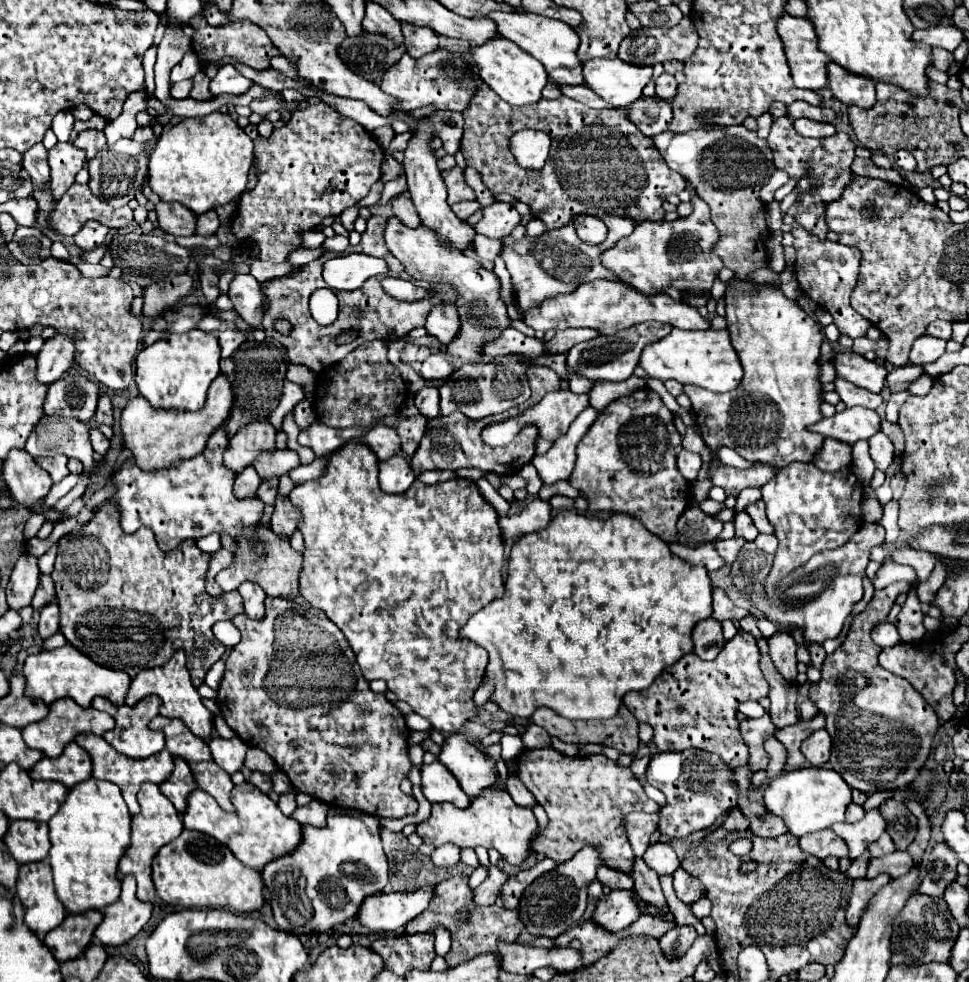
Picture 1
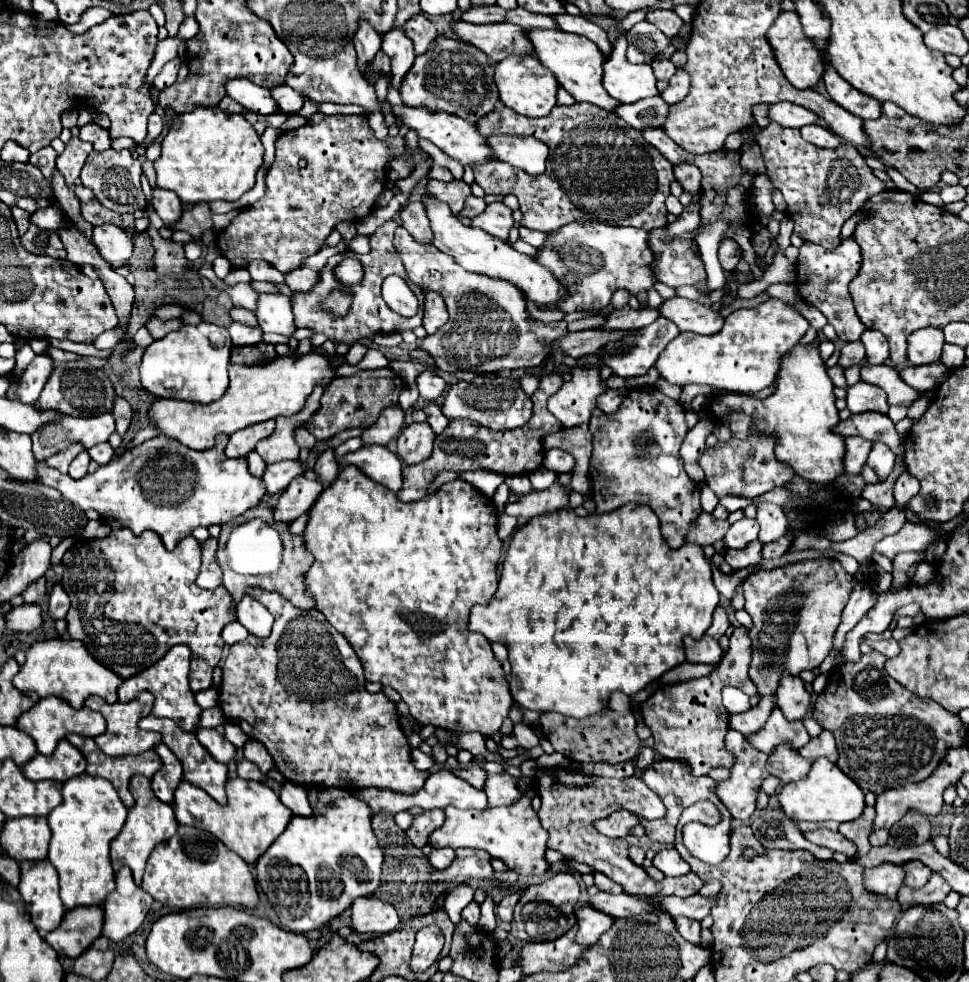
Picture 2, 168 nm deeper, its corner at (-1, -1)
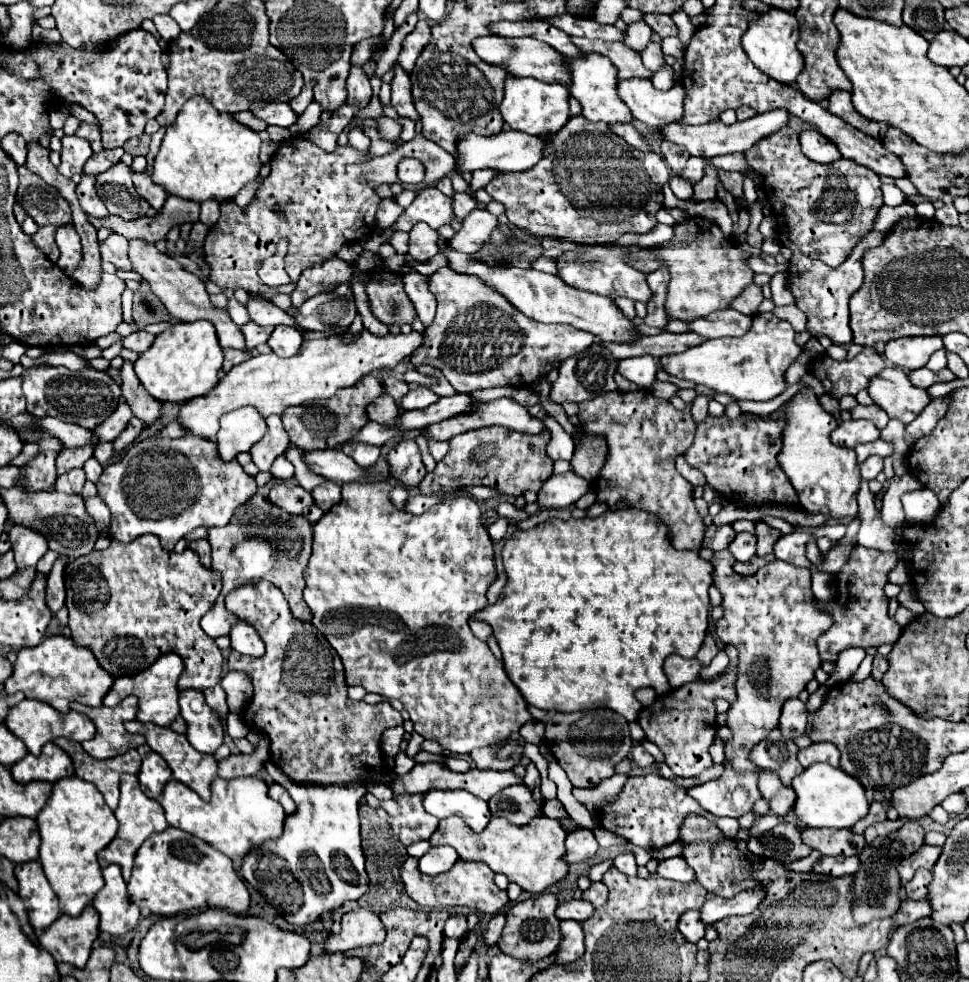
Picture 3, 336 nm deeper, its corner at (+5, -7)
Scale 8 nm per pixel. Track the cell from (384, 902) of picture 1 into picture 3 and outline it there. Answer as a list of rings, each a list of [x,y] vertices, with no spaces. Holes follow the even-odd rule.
[[[353,910],[343,914],[339,938],[327,938],[325,952],[345,952],[357,946],[379,944],[385,940],[385,928],[377,914],[369,910]]]

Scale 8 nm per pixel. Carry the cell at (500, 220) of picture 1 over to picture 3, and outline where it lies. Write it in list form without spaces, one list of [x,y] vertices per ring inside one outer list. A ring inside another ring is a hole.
[[[473,210],[463,222],[461,230],[449,240],[449,244],[457,252],[477,252],[485,246],[485,242],[491,238],[491,232],[497,228],[497,216],[493,216],[489,210]]]

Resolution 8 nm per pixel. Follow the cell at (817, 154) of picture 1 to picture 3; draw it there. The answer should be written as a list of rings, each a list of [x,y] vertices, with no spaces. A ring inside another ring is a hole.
[[[789,126],[753,144],[753,148],[745,152],[745,160],[761,176],[761,188],[771,204],[773,218],[777,222],[777,238],[783,246],[789,246],[791,250],[801,250],[805,256],[817,258],[827,266],[835,268],[849,256],[849,252],[863,238],[863,234],[873,230],[875,214],[883,206],[881,182],[873,170],[849,158],[841,158],[833,164],[813,164],[813,160],[809,160],[799,150],[799,136]]]

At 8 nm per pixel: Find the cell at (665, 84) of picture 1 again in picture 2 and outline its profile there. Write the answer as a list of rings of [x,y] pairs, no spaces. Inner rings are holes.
[[[659,60],[659,62],[651,62],[651,68],[657,76],[657,80],[669,80],[675,74],[675,66],[671,60]]]

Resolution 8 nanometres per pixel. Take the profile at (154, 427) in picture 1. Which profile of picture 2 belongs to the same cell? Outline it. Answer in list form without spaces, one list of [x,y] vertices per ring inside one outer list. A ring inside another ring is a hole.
[[[291,350],[289,356],[277,356],[265,366],[229,366],[229,388],[227,392],[211,404],[195,404],[183,400],[159,398],[149,416],[161,434],[191,446],[193,450],[207,450],[215,444],[217,434],[233,434],[249,424],[275,420],[279,416],[293,416],[303,408],[303,402],[313,392],[315,386],[327,388],[337,378],[335,366],[329,362],[325,350],[311,350],[309,354],[297,356]]]

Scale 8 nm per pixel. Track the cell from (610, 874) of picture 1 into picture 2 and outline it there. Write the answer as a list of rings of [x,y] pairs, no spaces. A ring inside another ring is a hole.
[[[595,872],[595,886],[601,890],[601,892],[609,892],[609,894],[621,894],[621,886],[611,882],[611,878],[603,876],[601,872]]]

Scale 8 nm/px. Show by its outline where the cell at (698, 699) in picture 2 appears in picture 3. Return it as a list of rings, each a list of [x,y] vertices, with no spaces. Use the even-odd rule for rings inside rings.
[[[737,668],[719,674],[711,682],[695,680],[691,684],[675,688],[669,694],[659,696],[651,706],[641,710],[637,724],[643,728],[645,738],[663,752],[665,764],[673,770],[675,776],[681,776],[681,778],[699,776],[703,770],[713,766],[709,746],[713,744],[713,740],[717,736],[717,728],[719,728],[715,700],[723,698],[727,702],[733,702],[737,698],[737,694],[735,694],[737,674],[735,672],[737,672]]]

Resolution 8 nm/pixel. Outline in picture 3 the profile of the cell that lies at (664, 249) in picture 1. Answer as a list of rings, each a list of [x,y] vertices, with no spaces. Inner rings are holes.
[[[663,140],[661,150],[665,150],[665,152],[661,152],[661,156],[667,160],[673,174],[681,176],[685,170],[685,162],[689,158],[689,152],[685,152],[685,148],[681,148],[681,144],[669,144],[669,140]]]

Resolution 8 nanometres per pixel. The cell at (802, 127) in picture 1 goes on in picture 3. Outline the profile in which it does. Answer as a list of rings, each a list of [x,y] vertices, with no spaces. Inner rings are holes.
[[[805,130],[799,134],[799,142],[801,142],[801,150],[807,158],[811,158],[813,162],[835,162],[841,158],[839,150],[817,130]]]

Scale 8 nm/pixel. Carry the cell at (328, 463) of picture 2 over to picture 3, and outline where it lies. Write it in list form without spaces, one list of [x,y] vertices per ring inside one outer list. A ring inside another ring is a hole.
[[[325,480],[317,488],[313,488],[311,494],[315,498],[315,504],[321,510],[329,510],[333,504],[337,504],[341,500],[341,486],[337,482],[333,482],[333,480]]]

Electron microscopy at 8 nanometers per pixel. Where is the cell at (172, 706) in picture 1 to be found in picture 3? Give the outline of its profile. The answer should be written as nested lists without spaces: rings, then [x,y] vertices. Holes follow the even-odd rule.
[[[165,654],[161,656],[151,668],[135,674],[135,676],[121,676],[115,680],[115,684],[111,686],[111,690],[107,692],[107,696],[103,698],[105,706],[117,706],[123,698],[127,696],[137,696],[139,698],[139,712],[137,712],[137,720],[139,722],[153,722],[159,726],[169,726],[177,716],[179,716],[179,688],[177,688],[177,680],[183,672],[183,660],[177,654]]]

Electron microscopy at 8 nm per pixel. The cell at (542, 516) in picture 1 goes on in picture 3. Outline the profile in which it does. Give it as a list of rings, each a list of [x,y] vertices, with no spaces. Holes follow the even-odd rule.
[[[573,472],[553,474],[545,480],[541,494],[537,492],[539,508],[567,508],[589,490],[589,482]]]

